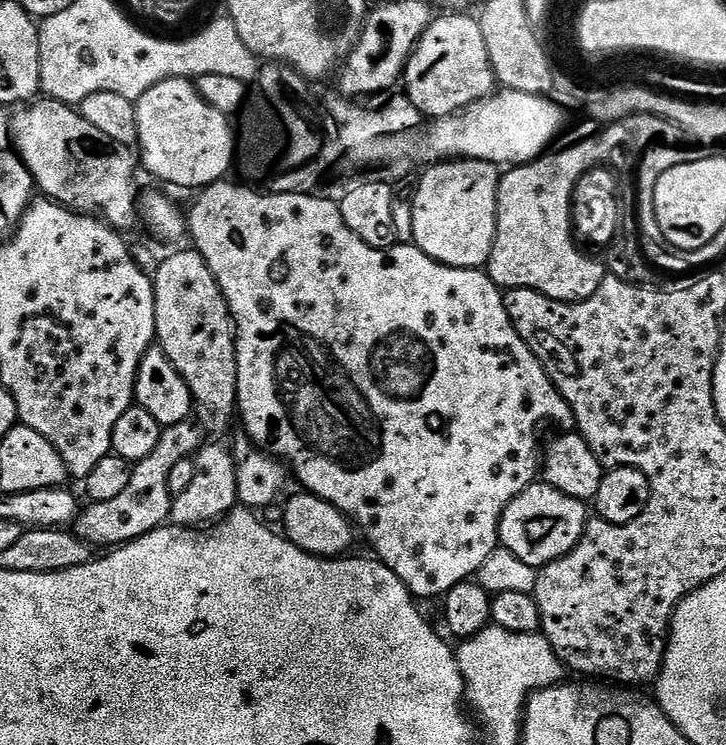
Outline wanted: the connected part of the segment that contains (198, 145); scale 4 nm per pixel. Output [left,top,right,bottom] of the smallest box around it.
[135,76,238,190]

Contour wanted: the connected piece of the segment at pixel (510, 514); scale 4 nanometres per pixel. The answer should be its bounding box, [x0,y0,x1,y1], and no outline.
[500,482,590,570]

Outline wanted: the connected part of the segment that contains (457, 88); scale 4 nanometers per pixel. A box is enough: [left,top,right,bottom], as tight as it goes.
[402,14,498,118]

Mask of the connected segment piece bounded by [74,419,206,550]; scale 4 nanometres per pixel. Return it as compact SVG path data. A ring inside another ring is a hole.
M187 419L181 424L164 428L154 454L145 460L135 461L130 486L126 486L123 494L110 498L110 502L89 503L88 509L85 507L79 513L74 521L74 531L81 540L97 549L104 548L100 550L112 550L150 534L169 519L174 499L168 489L170 470L174 470L178 462L189 459L206 440L199 426L192 423L191 419Z

